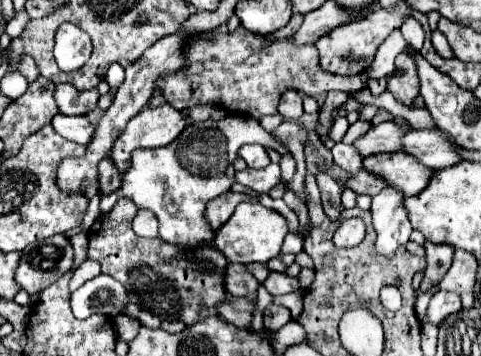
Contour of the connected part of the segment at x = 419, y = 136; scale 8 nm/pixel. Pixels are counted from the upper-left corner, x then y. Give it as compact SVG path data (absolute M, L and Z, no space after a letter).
M407 131L401 137L401 151L413 155L419 163L429 169L449 167L459 161L455 153L455 143L443 135L443 131Z

